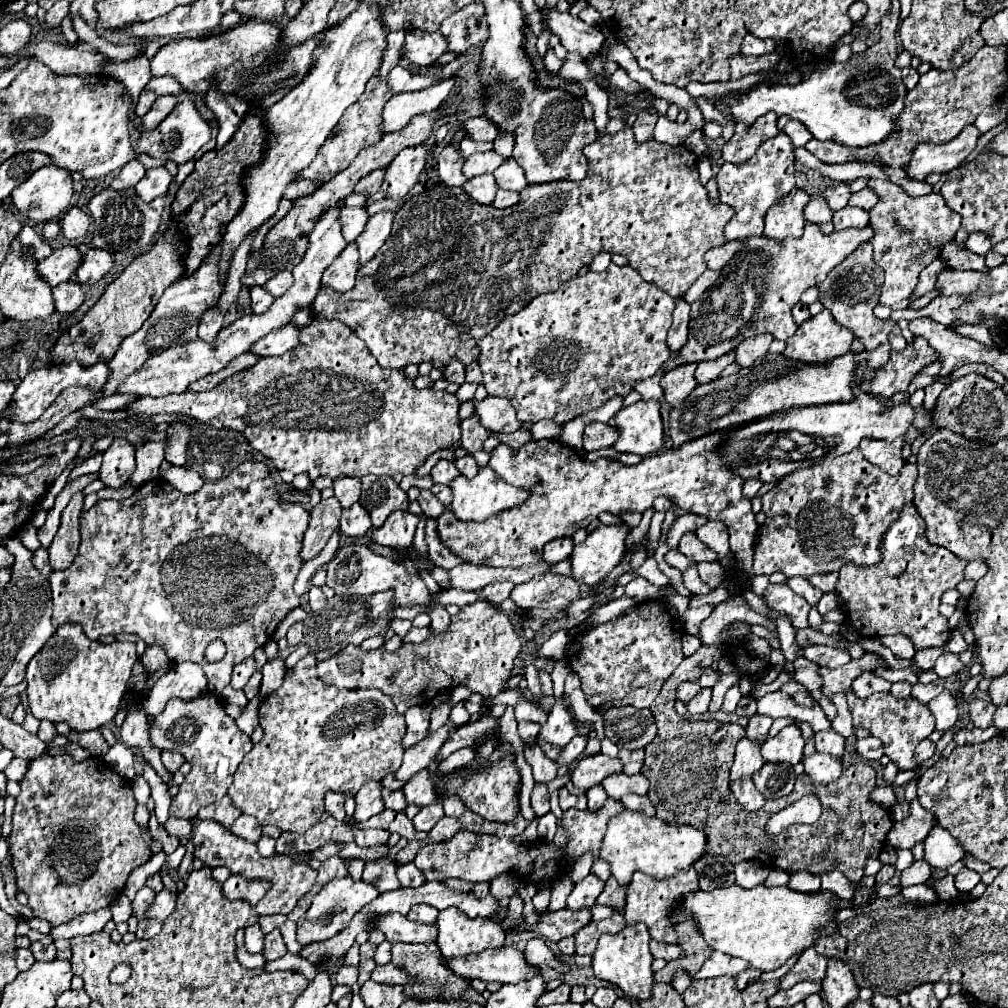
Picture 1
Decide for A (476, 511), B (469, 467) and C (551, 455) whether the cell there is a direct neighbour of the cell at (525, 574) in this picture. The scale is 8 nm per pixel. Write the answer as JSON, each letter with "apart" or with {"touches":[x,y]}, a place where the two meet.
{"A":"apart","B":"apart","C":{"touches":[503,566]}}

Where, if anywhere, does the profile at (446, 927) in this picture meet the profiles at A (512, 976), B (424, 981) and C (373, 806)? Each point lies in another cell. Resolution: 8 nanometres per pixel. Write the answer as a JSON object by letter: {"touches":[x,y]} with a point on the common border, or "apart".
{"A":{"touches":[473,953]},"B":{"touches":[438,948]},"C":"apart"}

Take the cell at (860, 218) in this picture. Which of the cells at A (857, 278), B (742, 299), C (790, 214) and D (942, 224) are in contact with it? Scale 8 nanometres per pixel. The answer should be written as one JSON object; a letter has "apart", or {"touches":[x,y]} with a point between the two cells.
{"A":"apart","B":{"touches":[851,227]},"C":"apart","D":{"touches":[869,218]}}

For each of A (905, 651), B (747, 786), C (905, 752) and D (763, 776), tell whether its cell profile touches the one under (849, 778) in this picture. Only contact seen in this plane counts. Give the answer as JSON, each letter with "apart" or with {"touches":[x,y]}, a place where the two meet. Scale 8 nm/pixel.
{"A":"apart","B":{"touches":[740,803]},"C":"apart","D":{"touches":[787,794]}}

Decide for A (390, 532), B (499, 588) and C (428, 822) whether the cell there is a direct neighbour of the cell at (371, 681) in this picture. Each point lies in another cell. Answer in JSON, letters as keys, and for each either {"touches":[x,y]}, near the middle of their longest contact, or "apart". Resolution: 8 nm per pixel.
{"A":"apart","B":{"touches":[487,601]},"C":"apart"}

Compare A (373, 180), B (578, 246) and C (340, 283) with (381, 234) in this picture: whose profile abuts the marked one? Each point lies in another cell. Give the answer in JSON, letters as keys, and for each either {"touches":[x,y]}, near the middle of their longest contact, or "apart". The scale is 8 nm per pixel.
{"A":"apart","B":{"touches":[383,242]},"C":{"touches":[358,252]}}

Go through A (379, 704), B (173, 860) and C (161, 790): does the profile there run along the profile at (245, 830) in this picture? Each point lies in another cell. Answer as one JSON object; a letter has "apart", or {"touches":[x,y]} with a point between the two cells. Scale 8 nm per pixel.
{"A":{"touches":[253,817]},"B":"apart","C":"apart"}

